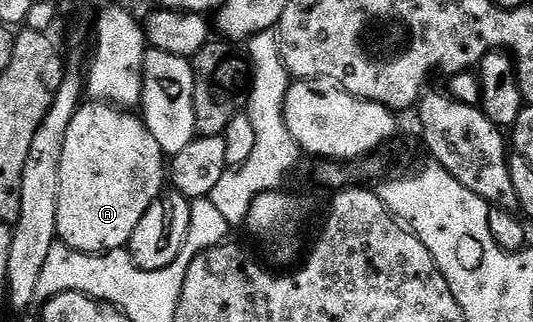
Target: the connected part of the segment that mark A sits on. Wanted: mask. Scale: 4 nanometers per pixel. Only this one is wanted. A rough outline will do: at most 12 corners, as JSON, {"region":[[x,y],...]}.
{"region":[[84,103],[62,147],[56,235],[125,248],[165,192],[143,120]]}

